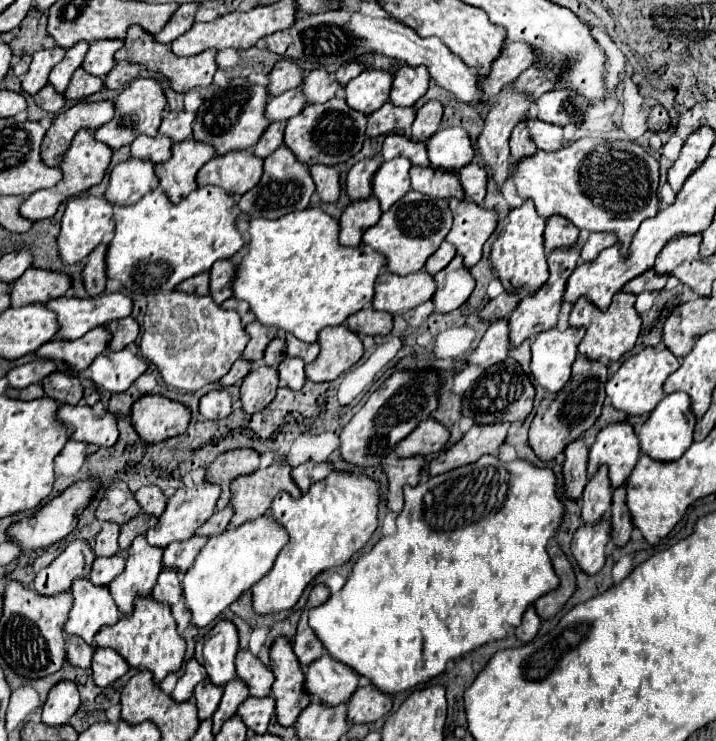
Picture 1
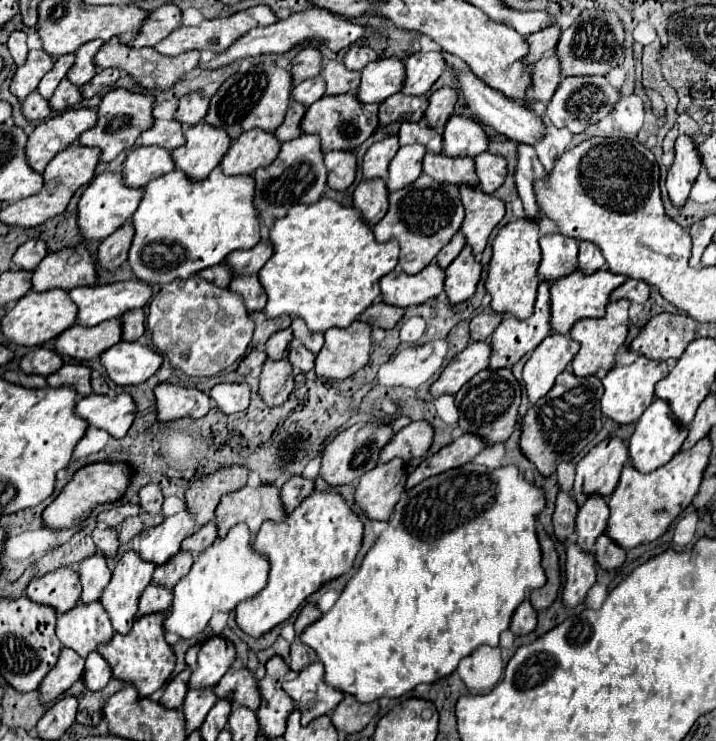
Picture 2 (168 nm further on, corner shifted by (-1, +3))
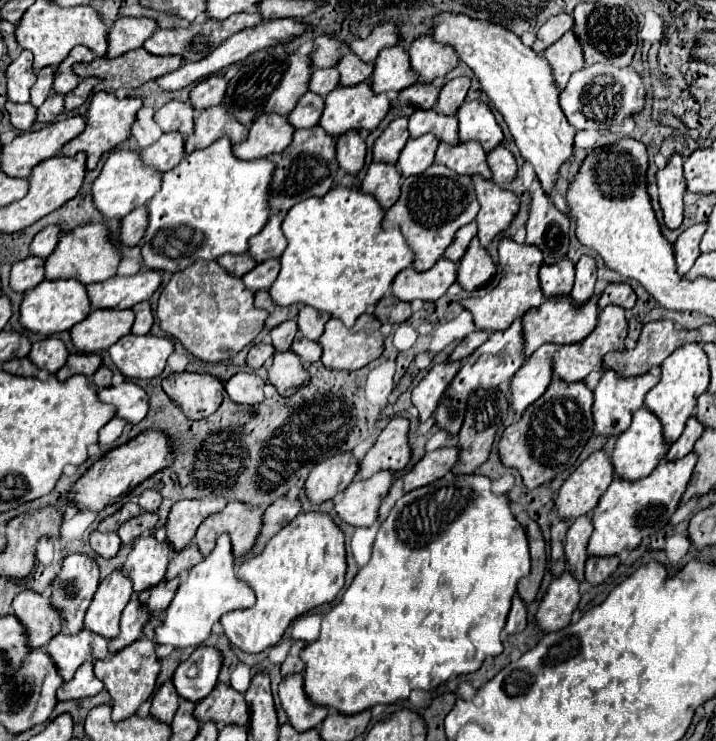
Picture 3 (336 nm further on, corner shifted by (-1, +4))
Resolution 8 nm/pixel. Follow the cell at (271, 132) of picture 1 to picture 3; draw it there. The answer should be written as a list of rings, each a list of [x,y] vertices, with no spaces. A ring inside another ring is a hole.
[[[306,92],[296,108],[288,114],[290,118],[290,124],[294,128],[312,128],[318,124],[320,116],[322,116],[322,108],[324,108],[324,98],[314,94],[314,92]]]

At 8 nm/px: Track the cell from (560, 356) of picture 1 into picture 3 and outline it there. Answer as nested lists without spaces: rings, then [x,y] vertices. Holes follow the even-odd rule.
[[[554,344],[540,346],[526,364],[520,366],[516,376],[510,382],[512,394],[510,394],[510,406],[516,416],[524,412],[526,406],[536,402],[548,388],[552,380],[552,356],[558,350]]]

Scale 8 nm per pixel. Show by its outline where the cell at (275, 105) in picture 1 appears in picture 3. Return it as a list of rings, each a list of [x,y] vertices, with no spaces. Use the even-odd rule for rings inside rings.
[[[326,68],[326,70],[314,70],[310,78],[310,92],[320,94],[322,98],[328,96],[336,86],[340,84],[340,76],[336,68]]]

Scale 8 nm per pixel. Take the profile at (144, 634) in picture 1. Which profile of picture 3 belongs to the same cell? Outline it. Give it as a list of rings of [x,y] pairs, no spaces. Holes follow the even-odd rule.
[[[154,618],[144,626],[142,636],[134,644],[126,646],[122,652],[116,652],[112,658],[94,662],[94,674],[98,676],[98,680],[102,680],[104,688],[112,696],[112,720],[114,722],[130,718],[138,710],[138,706],[146,702],[154,692],[156,676],[160,672],[160,662],[154,652],[156,650],[156,642],[154,642],[156,626],[158,626],[158,620]]]

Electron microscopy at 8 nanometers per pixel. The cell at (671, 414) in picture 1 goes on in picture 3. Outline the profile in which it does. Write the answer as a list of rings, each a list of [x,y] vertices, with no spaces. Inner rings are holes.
[[[640,408],[638,412],[634,412],[632,424],[618,436],[616,446],[610,454],[610,462],[618,478],[640,480],[640,478],[646,478],[666,458],[666,452],[668,452],[668,446],[664,444],[664,438],[662,438],[662,424],[646,408]]]

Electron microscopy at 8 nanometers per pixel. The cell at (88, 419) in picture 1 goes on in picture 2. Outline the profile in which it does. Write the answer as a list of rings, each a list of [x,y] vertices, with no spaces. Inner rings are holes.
[[[120,393],[116,399],[110,399],[108,395],[88,395],[82,397],[76,407],[76,415],[88,421],[90,427],[108,431],[114,439],[122,439],[132,421],[134,421],[134,401],[128,393]]]

